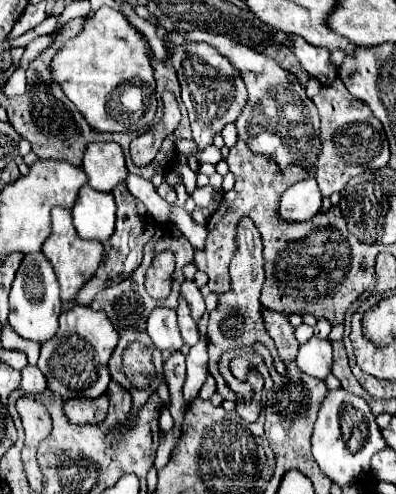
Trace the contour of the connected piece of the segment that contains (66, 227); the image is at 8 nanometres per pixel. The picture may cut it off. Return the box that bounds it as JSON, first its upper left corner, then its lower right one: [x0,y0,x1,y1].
[43,207,103,303]

